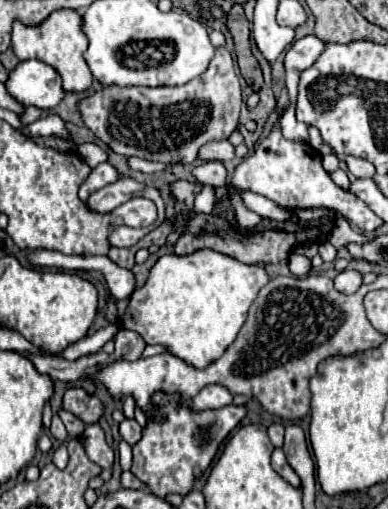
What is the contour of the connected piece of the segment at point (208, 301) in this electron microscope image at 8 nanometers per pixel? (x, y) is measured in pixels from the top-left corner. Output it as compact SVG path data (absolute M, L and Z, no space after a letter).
M212 249L192 255L162 255L148 281L130 297L122 327L142 335L148 345L164 345L170 353L202 369L236 339L258 291L270 281L262 265L244 265Z

